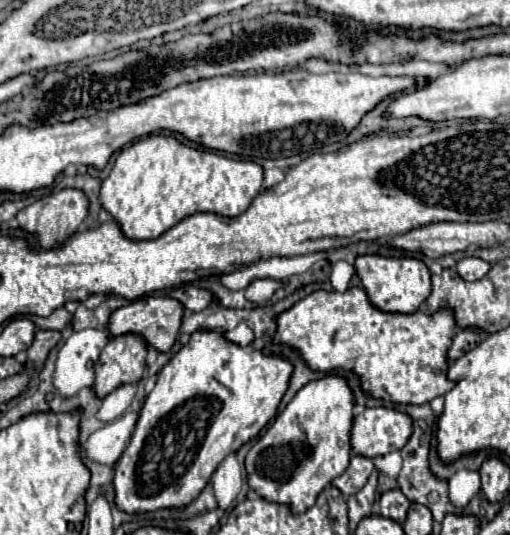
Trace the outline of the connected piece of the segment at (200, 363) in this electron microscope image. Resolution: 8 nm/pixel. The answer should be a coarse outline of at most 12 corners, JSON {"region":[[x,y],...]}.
{"region":[[197,330],[115,464],[115,504],[185,506],[275,416],[293,364]]}

